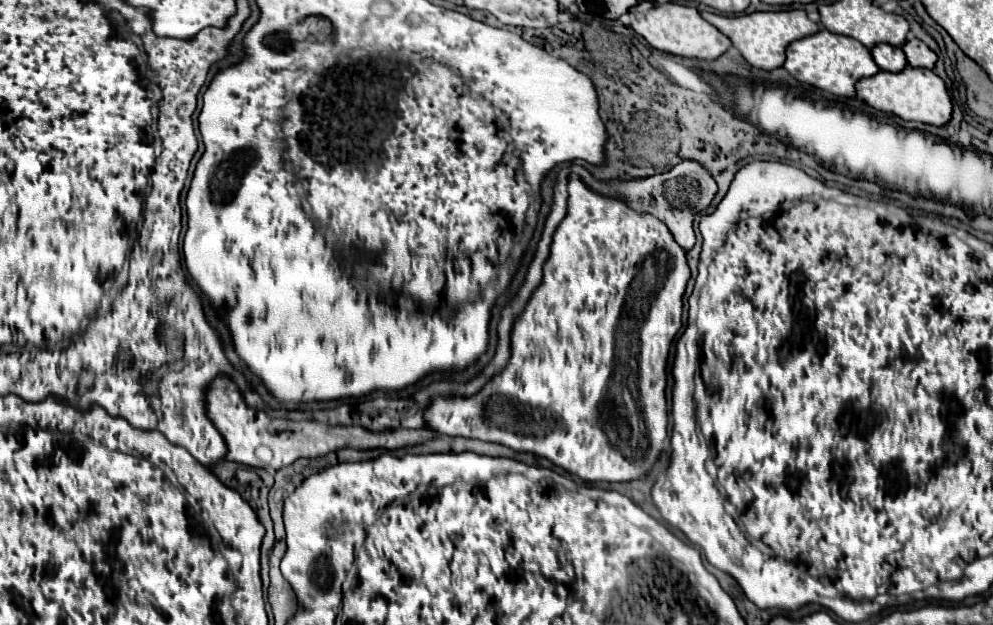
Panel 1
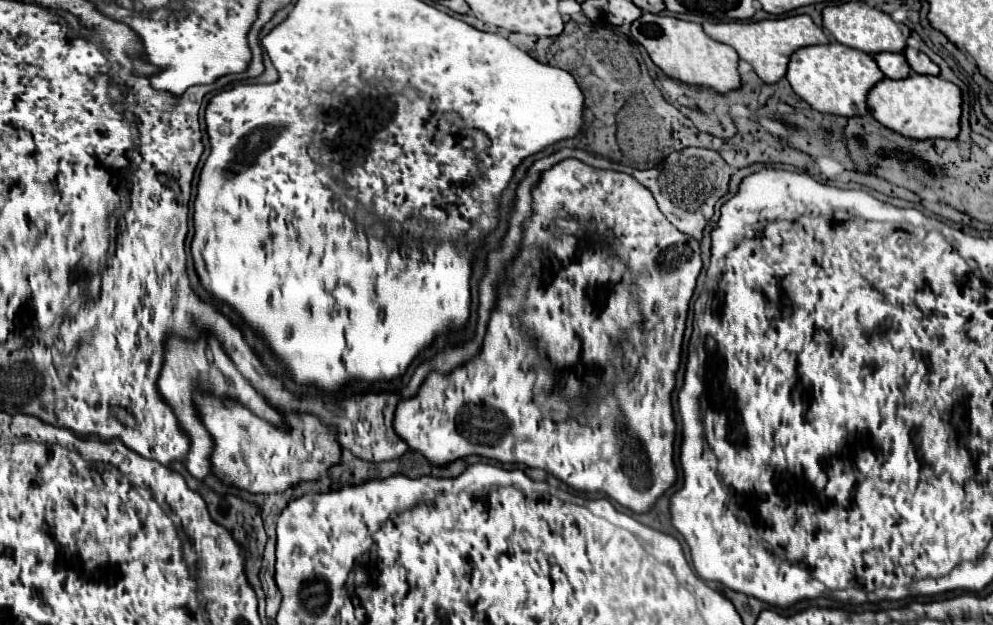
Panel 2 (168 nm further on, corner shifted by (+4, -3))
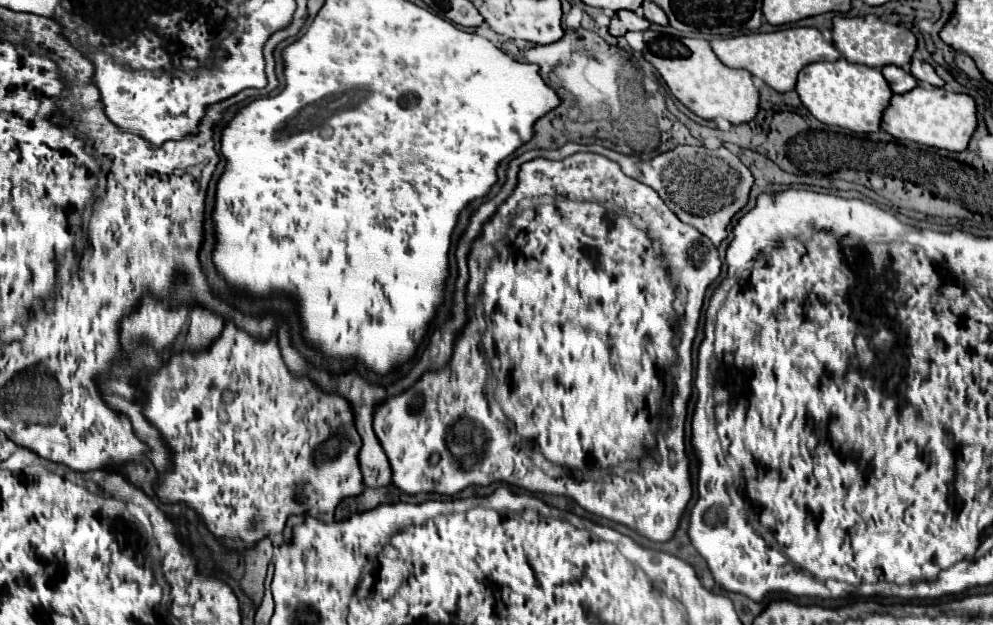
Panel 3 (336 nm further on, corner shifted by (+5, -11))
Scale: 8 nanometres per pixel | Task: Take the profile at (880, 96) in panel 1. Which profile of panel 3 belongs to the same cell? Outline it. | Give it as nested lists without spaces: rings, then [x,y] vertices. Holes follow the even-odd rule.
[[[916,86],[912,92],[892,96],[888,110],[884,110],[880,128],[898,140],[912,140],[924,146],[962,152],[966,150],[966,138],[970,140],[976,130],[976,104],[968,94],[946,92],[944,88],[934,86]]]

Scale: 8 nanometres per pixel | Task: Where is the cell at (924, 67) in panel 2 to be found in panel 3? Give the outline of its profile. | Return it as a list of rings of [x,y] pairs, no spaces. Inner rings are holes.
[[[912,60],[912,76],[916,76],[916,80],[920,80],[922,84],[930,84],[930,86],[944,86],[944,80],[934,72],[934,68],[928,62],[920,62],[920,60]]]

